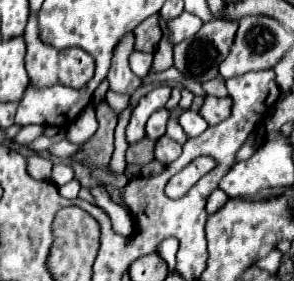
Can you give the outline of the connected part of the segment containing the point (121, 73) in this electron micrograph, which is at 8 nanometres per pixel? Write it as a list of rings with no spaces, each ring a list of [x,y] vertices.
[[[129,33],[121,43],[119,47],[115,49],[115,55],[113,55],[113,61],[111,61],[111,69],[109,69],[109,75],[107,75],[107,81],[109,81],[109,89],[115,91],[115,93],[125,93],[125,95],[133,95],[141,85],[143,85],[143,79],[135,77],[129,69],[129,55],[133,51],[133,33]]]

